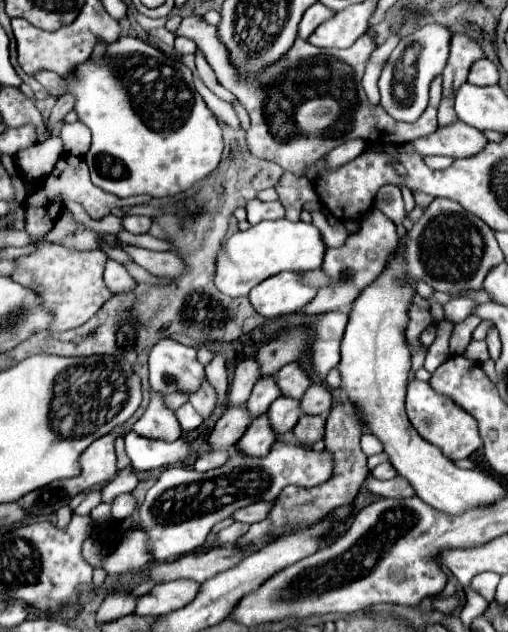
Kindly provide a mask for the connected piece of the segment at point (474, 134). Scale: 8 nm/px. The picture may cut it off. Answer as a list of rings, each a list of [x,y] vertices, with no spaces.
[[[454,122],[452,126],[438,128],[428,138],[418,138],[414,142],[414,148],[420,156],[440,154],[450,158],[470,158],[476,156],[486,144],[488,138],[480,130],[464,122]]]

